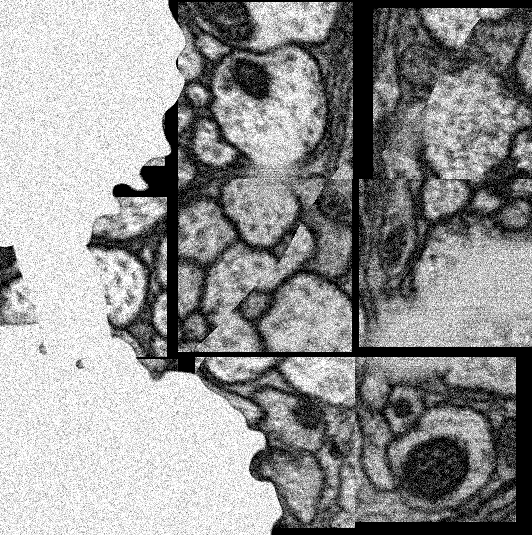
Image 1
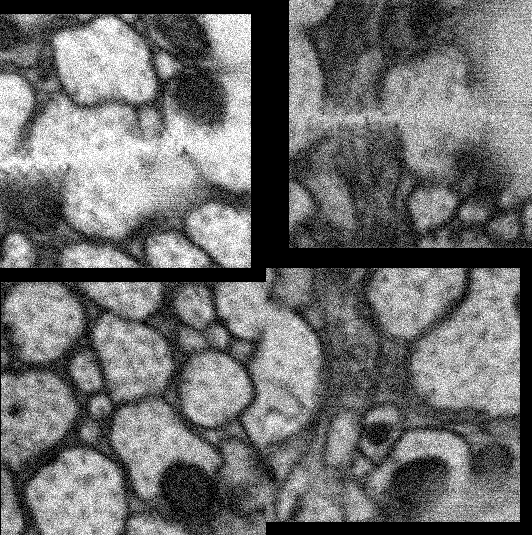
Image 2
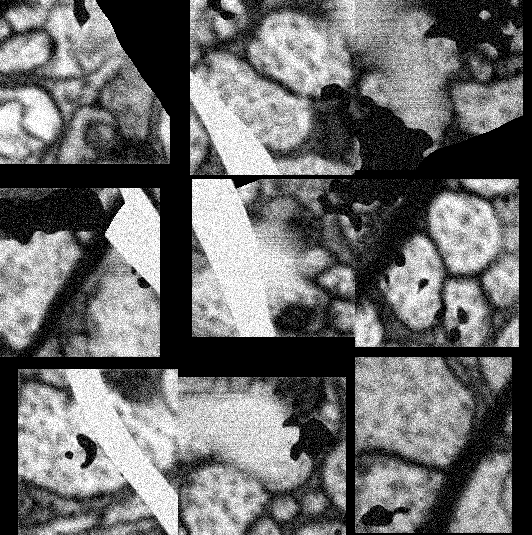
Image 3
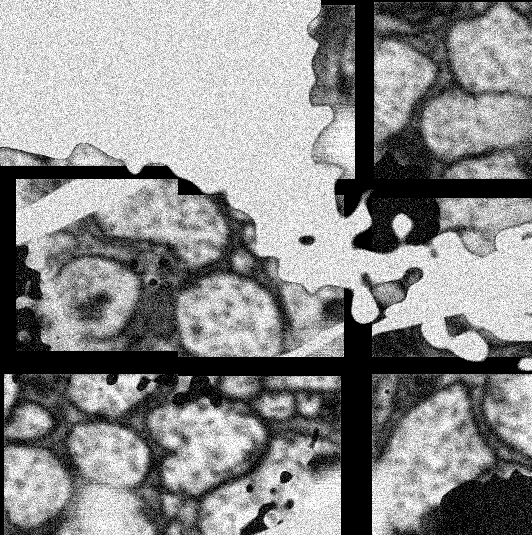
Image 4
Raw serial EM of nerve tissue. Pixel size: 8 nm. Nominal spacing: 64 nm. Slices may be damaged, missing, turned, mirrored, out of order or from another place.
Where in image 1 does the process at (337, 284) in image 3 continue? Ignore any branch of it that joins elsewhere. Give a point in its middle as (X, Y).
(516, 216)

